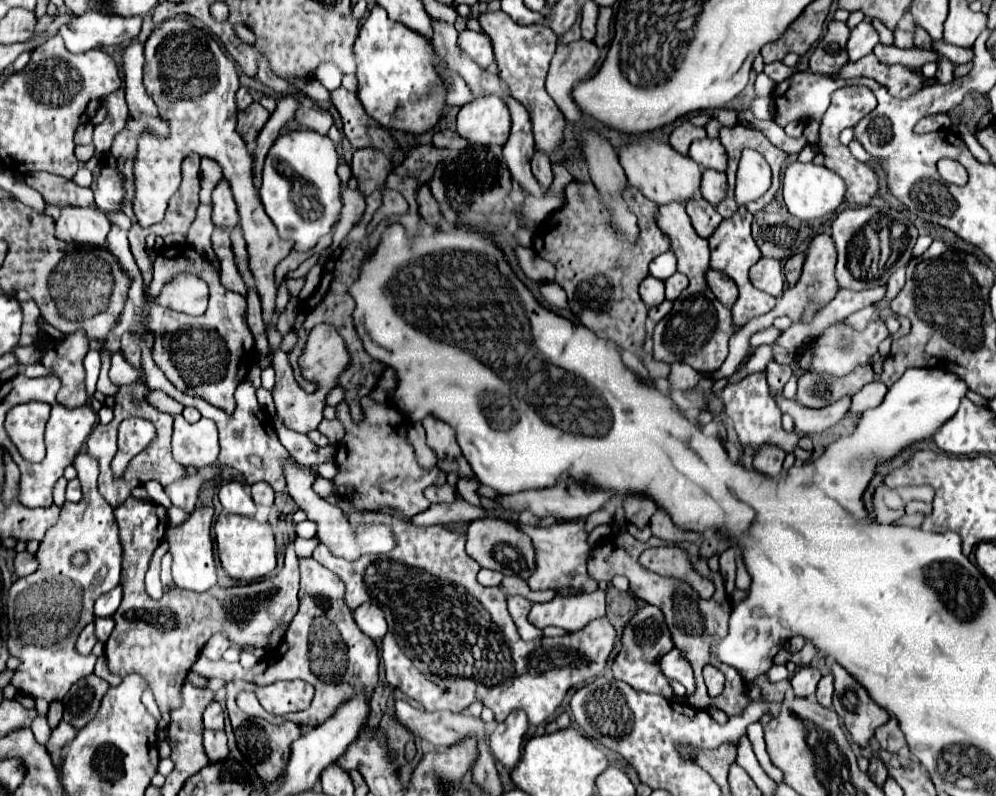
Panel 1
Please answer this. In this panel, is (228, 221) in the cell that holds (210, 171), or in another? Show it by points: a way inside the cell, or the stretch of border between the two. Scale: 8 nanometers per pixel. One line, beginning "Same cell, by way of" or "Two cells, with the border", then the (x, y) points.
Two cells, with the border (210, 205), (212, 203), (212, 192), (215, 190), (217, 183), (221, 181), (221, 179), (223, 178)

